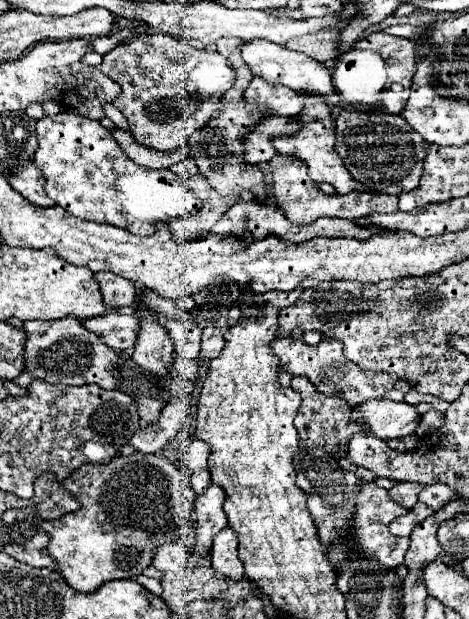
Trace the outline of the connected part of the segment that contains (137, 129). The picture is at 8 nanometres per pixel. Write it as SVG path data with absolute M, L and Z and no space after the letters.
M139 34L127 42L121 42L103 56L103 62L97 68L121 86L121 94L113 100L113 106L127 118L129 130L135 138L141 144L159 150L175 150L185 146L195 132L205 128L207 122L223 110L223 96L235 82L235 70L225 56L219 52L193 48L187 42L175 40L167 34Z

